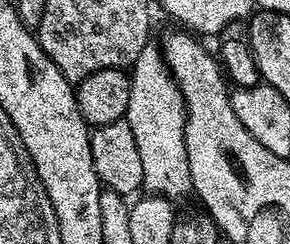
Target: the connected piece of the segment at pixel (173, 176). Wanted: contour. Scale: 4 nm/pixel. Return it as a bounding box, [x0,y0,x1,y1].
[124,43,189,197]

